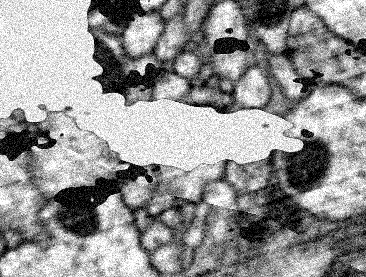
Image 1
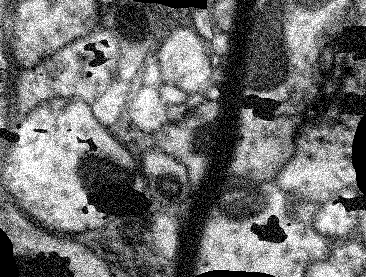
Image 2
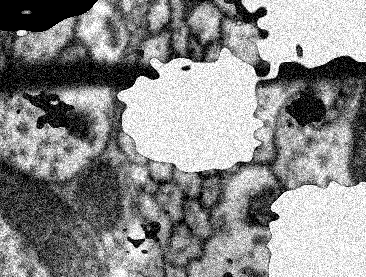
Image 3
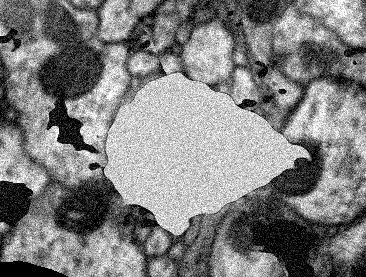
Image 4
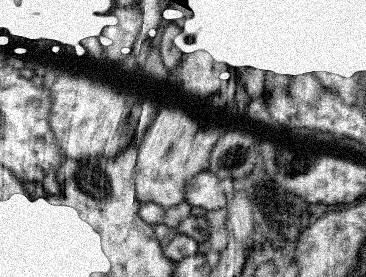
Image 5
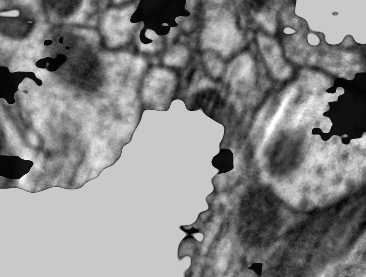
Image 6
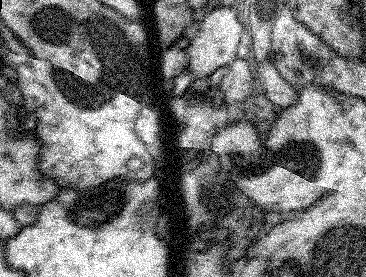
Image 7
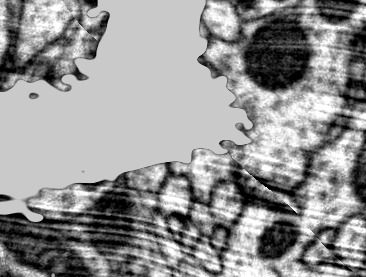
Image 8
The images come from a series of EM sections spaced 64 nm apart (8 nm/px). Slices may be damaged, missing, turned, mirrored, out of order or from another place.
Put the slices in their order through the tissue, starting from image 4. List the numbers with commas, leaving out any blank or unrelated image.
4, 7, 2, 5, 1, 8, 6, 3

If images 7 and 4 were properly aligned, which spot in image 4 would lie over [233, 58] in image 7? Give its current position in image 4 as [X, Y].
[231, 67]

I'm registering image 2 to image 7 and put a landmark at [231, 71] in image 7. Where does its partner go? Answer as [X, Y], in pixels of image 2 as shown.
[156, 97]

